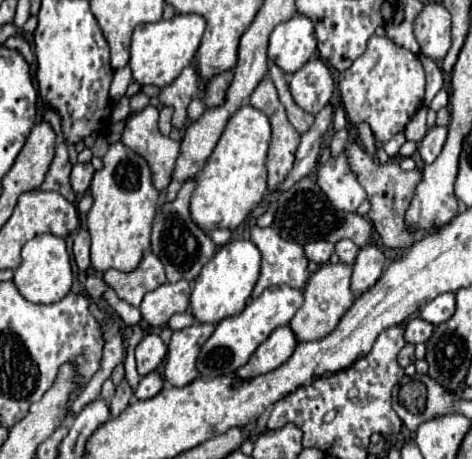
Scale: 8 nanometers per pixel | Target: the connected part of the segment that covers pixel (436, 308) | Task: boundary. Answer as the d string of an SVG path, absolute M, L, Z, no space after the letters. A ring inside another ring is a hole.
M443 293L433 301L429 301L419 315L429 323L439 325L439 323L445 323L453 313L455 313L455 293Z

